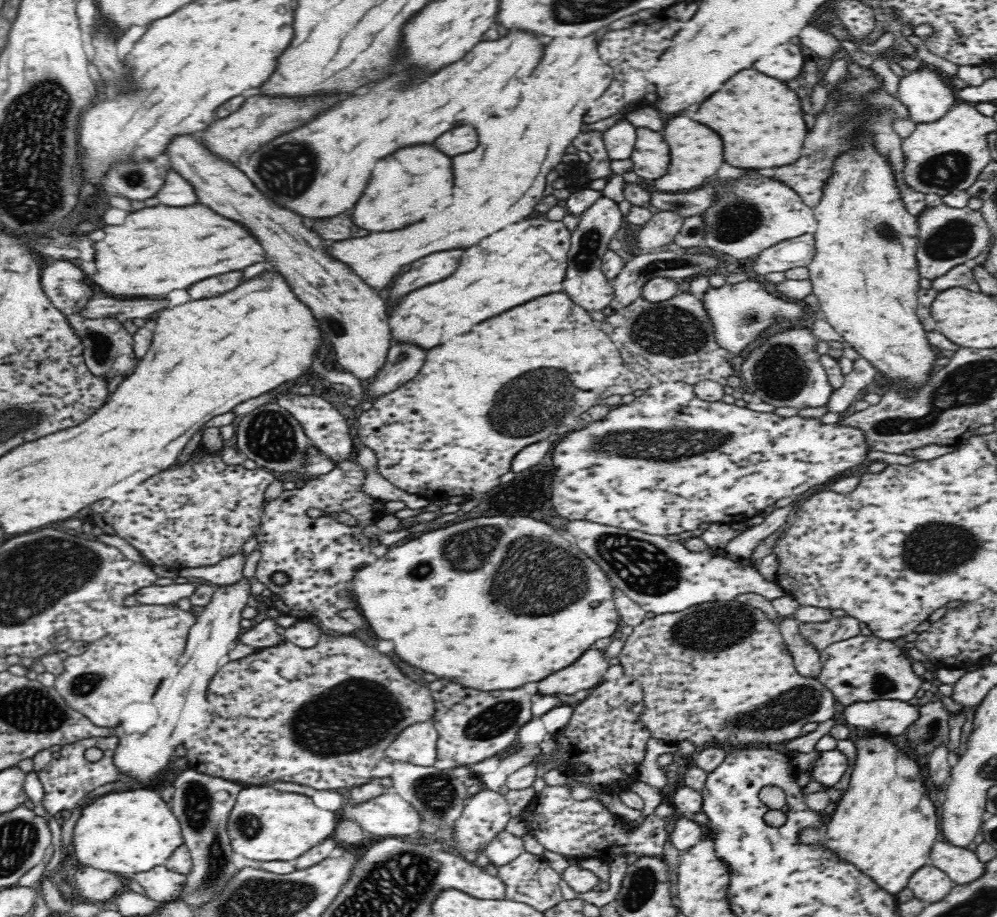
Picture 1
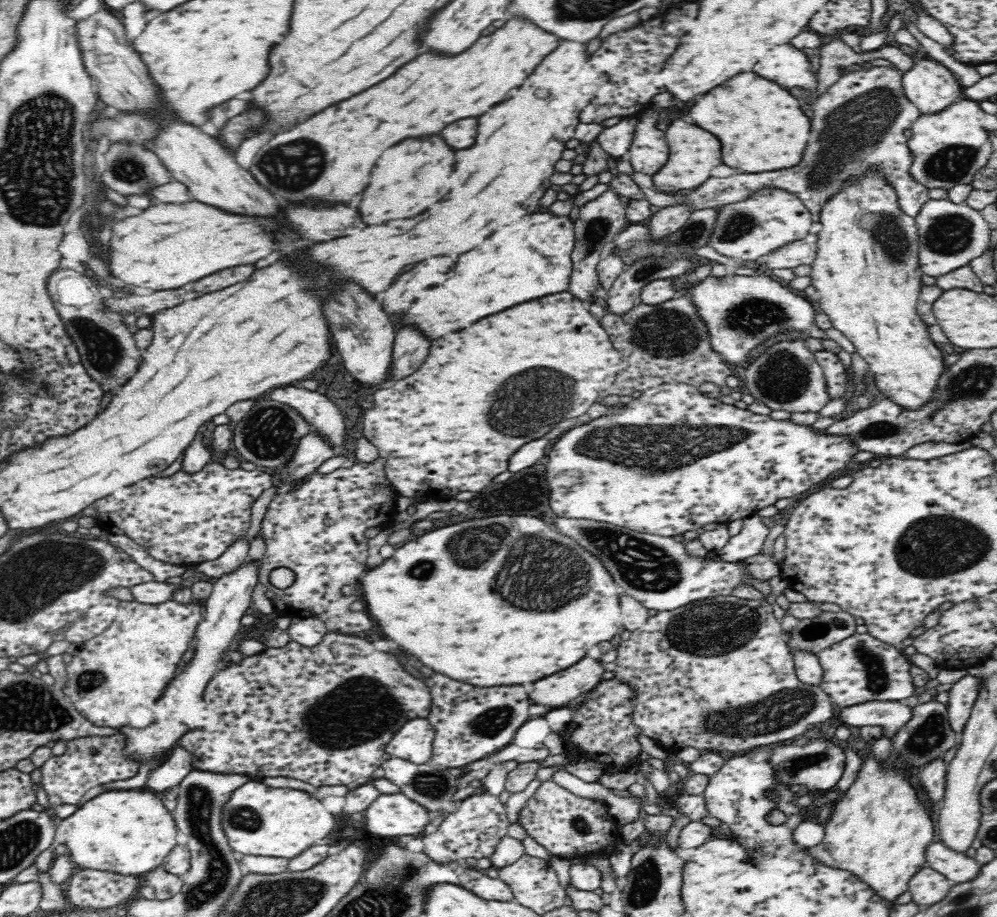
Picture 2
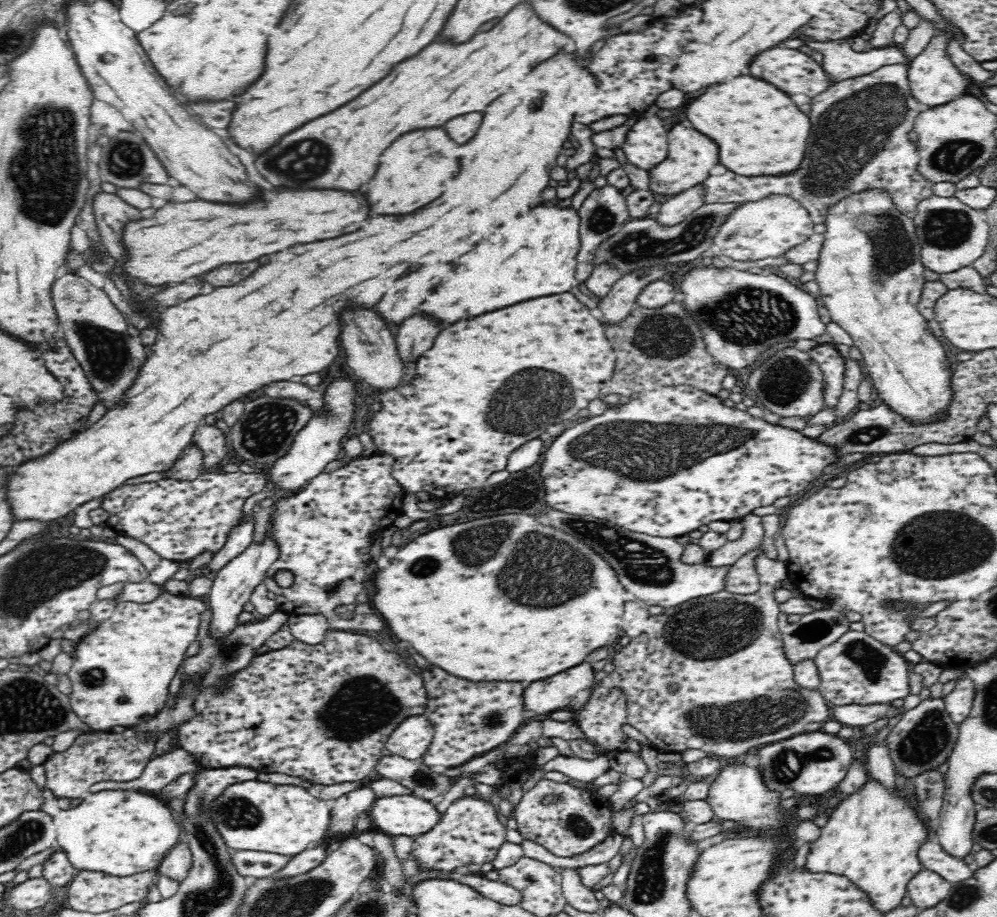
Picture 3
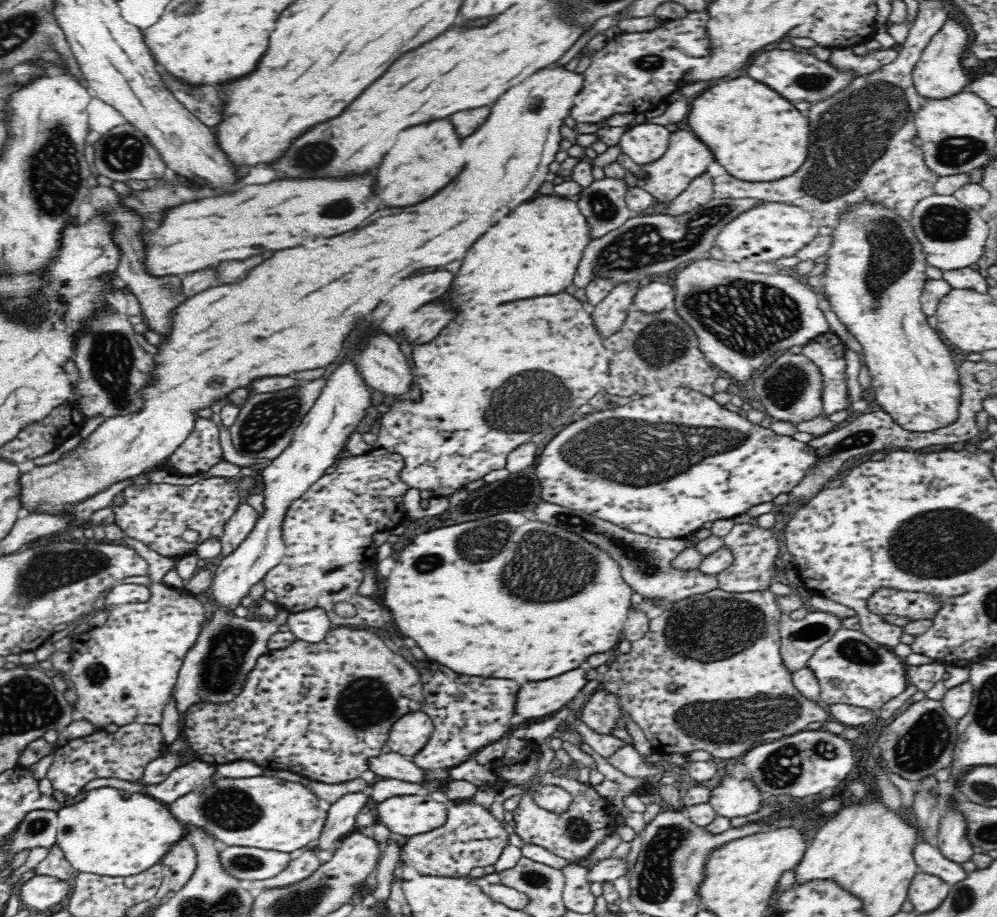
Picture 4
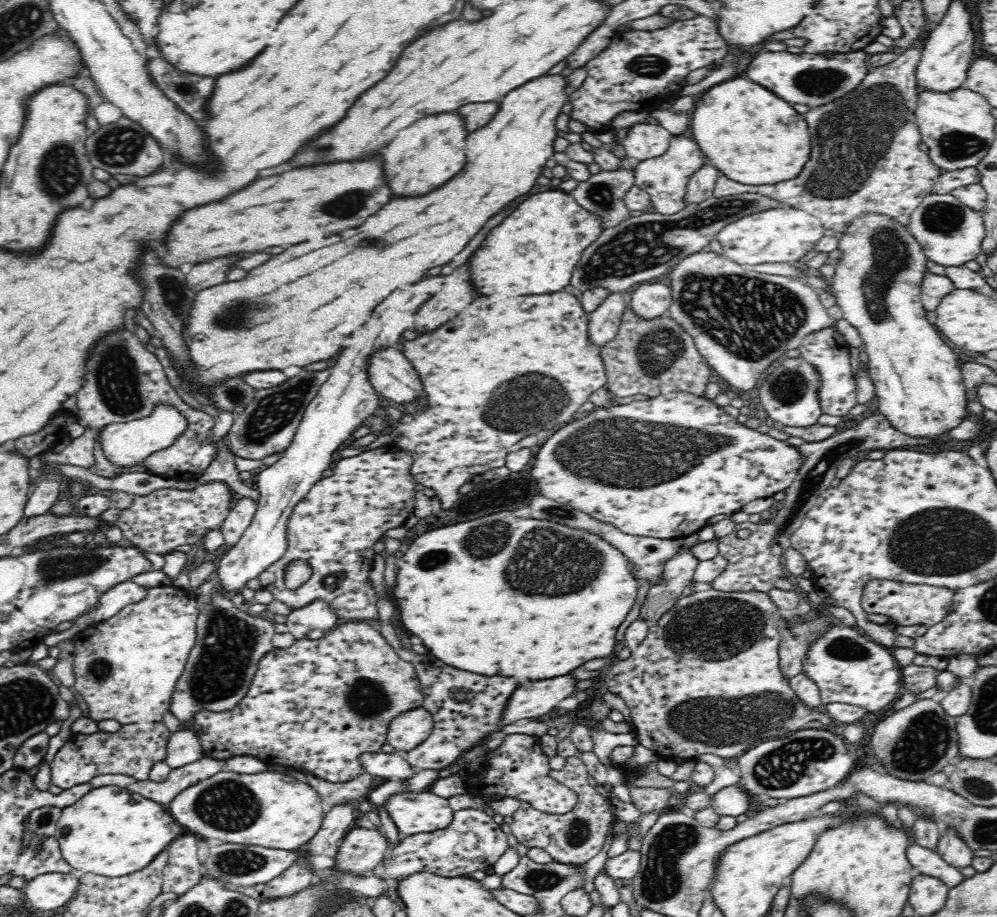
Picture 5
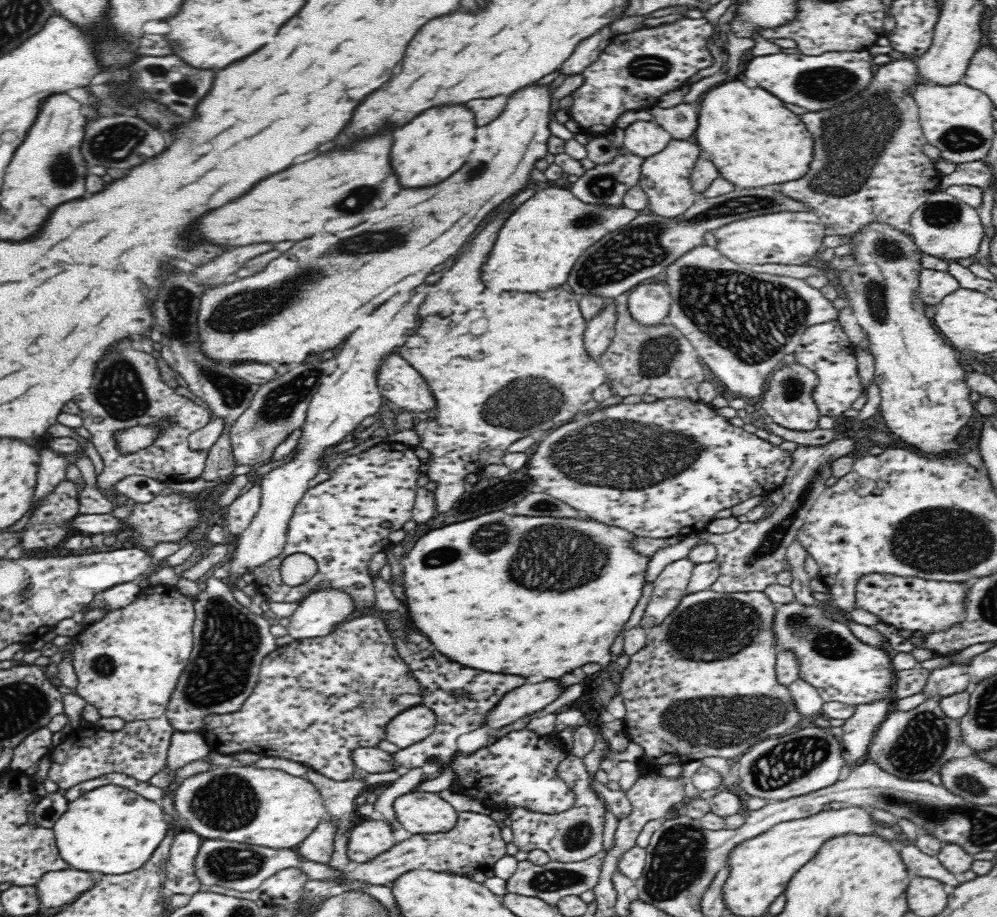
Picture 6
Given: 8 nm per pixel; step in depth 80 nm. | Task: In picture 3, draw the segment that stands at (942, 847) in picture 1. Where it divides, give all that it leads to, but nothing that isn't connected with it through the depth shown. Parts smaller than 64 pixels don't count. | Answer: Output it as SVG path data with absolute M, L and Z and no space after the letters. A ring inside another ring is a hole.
M925 842L917 852L923 870L930 870L948 882L962 882L972 876L972 870L963 859L954 858L938 844Z

